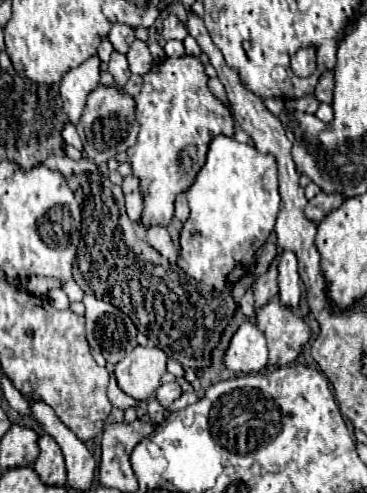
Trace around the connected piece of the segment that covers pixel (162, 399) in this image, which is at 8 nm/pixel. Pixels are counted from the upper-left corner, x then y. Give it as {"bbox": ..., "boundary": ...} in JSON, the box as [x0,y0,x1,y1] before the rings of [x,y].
{"bbox":[156,382,182,408],"boundary":[[[172,382],[172,384],[162,384],[158,390],[156,390],[156,400],[164,406],[164,408],[168,408],[178,396],[182,394],[182,390],[180,390],[180,386],[178,386],[178,382]]]}

